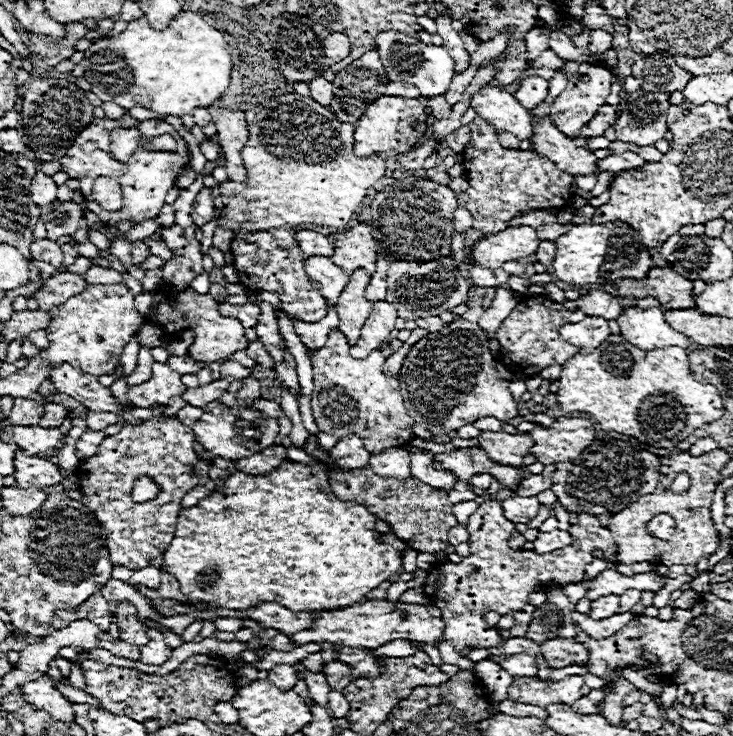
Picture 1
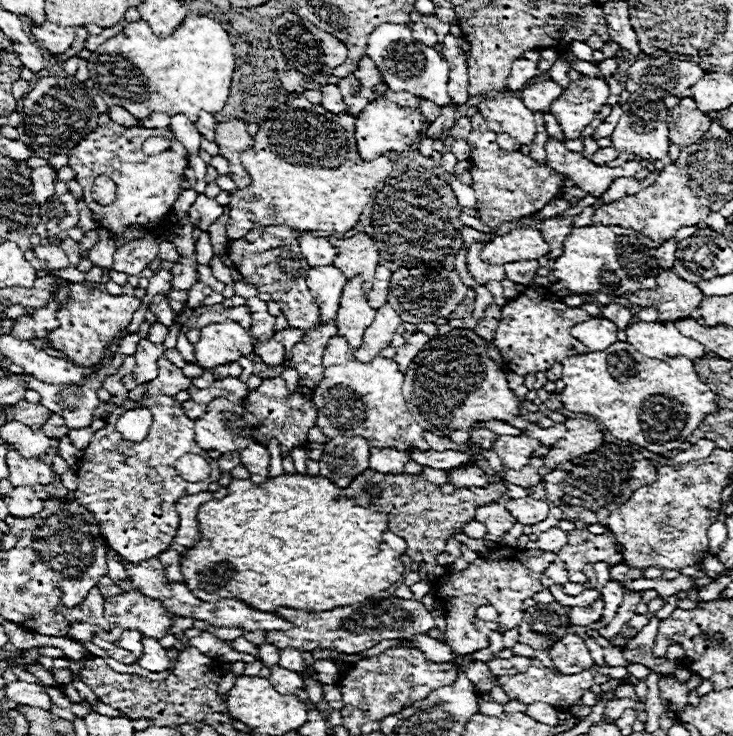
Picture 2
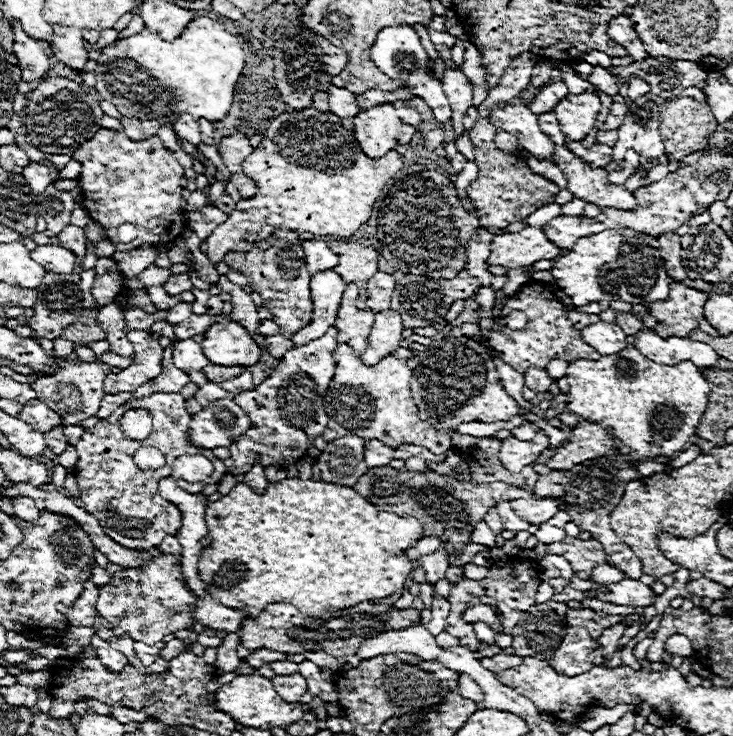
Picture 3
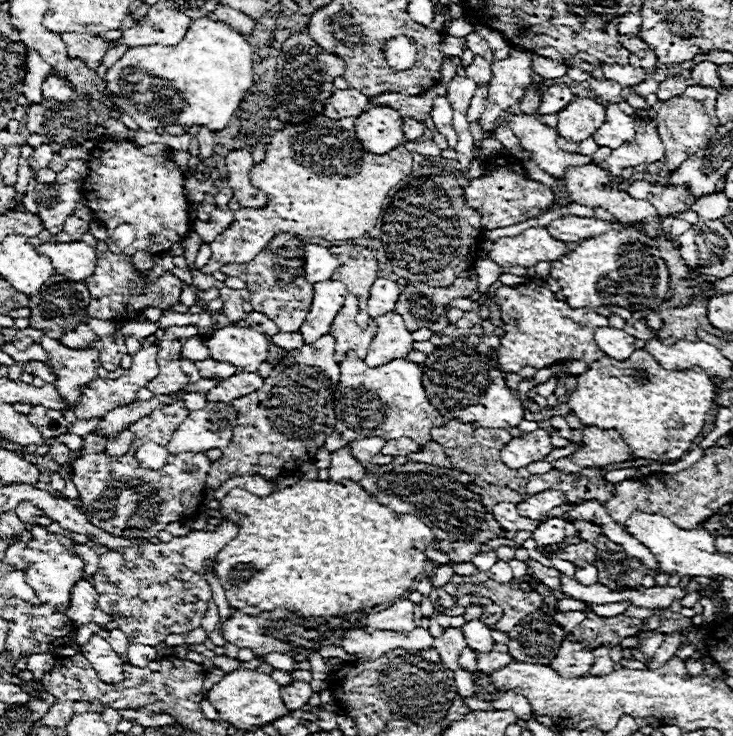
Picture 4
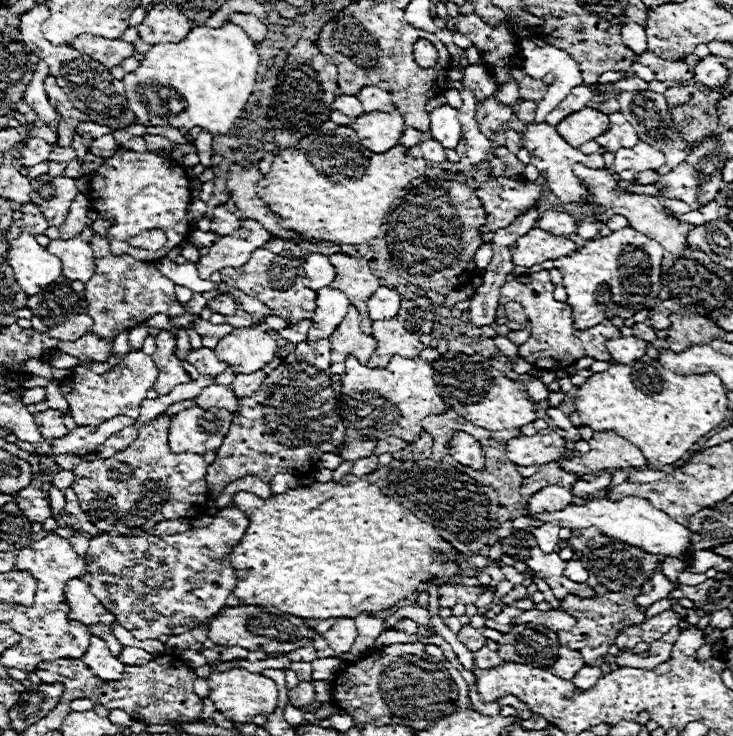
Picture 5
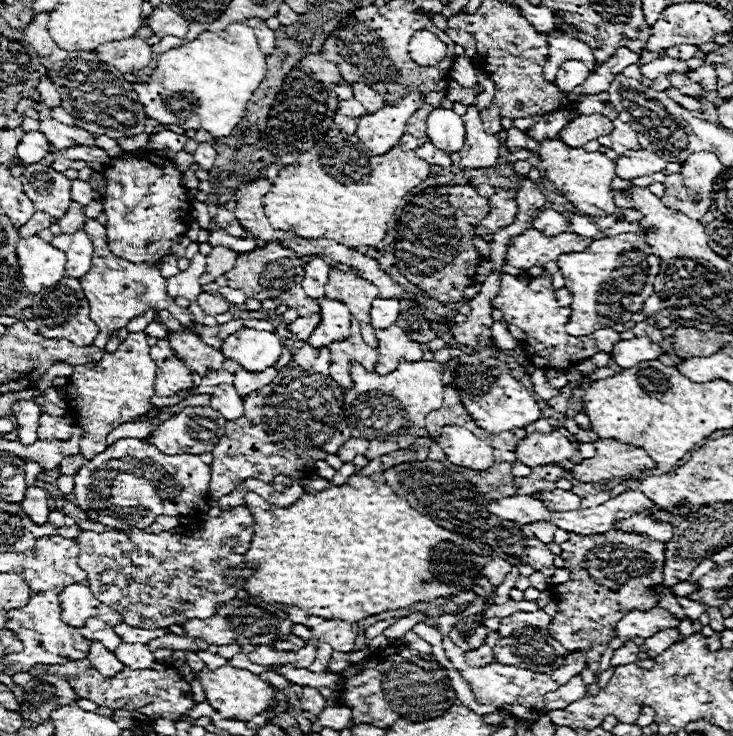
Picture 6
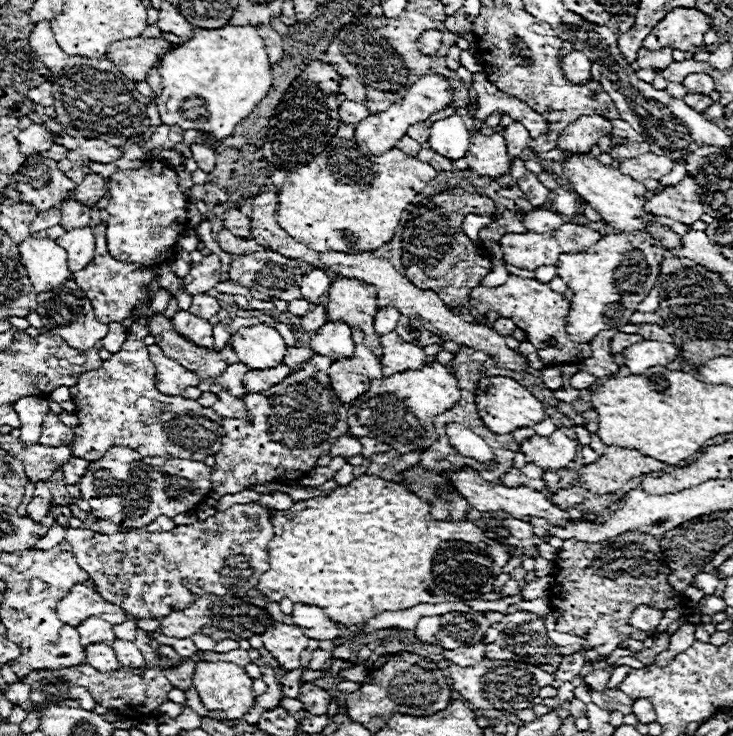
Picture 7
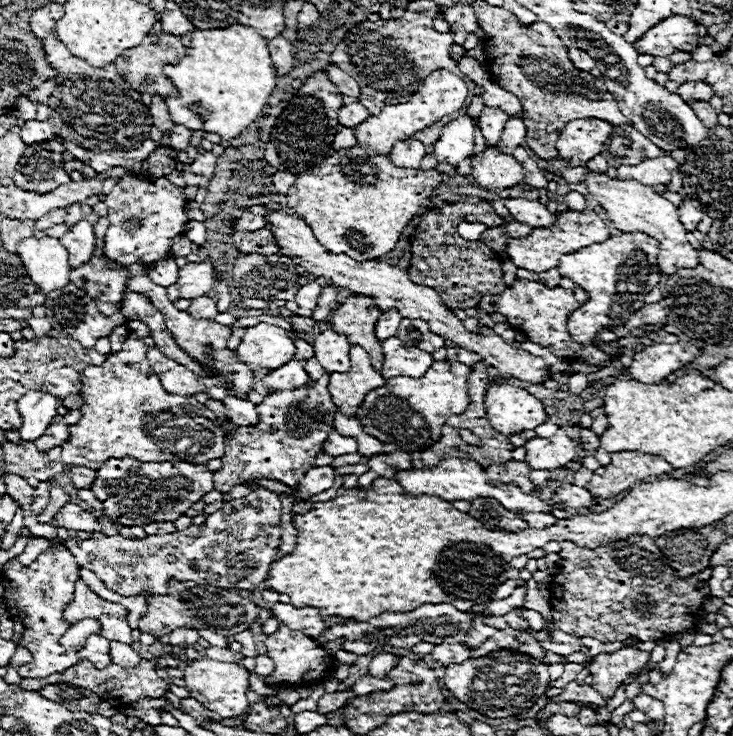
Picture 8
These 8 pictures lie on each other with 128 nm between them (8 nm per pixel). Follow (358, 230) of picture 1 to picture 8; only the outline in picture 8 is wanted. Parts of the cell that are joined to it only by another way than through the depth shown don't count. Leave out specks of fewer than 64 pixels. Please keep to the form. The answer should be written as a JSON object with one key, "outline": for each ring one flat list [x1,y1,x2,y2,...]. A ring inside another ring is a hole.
{"outline":[[354,294,338,304,338,308,330,316,330,324,334,332,340,332,348,338,350,346,360,344,370,354,372,366,380,372,384,354,382,354,382,344,374,334,378,316,380,310,376,308,372,298]]}

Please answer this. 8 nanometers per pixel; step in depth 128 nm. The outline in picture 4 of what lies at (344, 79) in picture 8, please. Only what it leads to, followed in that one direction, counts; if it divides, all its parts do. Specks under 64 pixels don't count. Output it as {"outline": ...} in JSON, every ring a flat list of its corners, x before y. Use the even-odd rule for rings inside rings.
{"outline":[[438,84,434,90,426,92,424,96,402,96,396,92,382,92,382,94,376,94,370,98,368,108,390,106,390,108,396,108,402,116,414,116,418,120,424,120,424,116,430,112,436,96,444,96,444,94,446,94,446,88,442,84]]}

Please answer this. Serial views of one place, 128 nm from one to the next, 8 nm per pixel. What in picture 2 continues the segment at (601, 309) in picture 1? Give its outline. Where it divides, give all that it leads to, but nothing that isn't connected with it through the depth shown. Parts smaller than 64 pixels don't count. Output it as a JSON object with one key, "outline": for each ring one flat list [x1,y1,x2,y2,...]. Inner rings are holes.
{"outline":[[608,304,608,306,602,306,602,316,606,320,612,320,614,324,618,324,620,330,626,330,628,328,628,322,632,322,632,314,628,308,620,306,620,304]]}

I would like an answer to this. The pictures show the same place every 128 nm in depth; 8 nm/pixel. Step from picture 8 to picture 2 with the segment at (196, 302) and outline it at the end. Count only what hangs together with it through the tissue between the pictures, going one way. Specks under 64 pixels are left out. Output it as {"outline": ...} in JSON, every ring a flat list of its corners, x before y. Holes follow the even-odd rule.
{"outline":[[214,256,212,258,212,262,210,262,210,268,212,268,212,272,214,272,214,276,220,280,220,282,224,282,224,284,234,284,232,282,232,278,230,278,230,268,226,268,224,264,222,264,222,260,220,260,220,256],[246,300,246,306,252,312,252,326,250,332,254,338,272,338,274,336,274,322,276,318,268,314,266,302,262,300]]}

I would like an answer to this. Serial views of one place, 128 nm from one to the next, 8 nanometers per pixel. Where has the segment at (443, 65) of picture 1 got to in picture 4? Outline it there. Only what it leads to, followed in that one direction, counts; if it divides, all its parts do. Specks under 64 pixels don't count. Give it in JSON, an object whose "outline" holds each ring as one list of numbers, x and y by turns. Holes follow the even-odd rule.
{"outline":[[400,36,400,38,394,38,388,48,386,48,386,58,390,62,392,68,396,70,406,70,410,68,414,62,416,62,416,48,414,48,414,42],[444,96,436,98,430,114,432,114,432,120,434,120,438,132,448,140,448,146,454,148,456,142,458,142,458,134,452,126,452,106,450,106,450,102]]}

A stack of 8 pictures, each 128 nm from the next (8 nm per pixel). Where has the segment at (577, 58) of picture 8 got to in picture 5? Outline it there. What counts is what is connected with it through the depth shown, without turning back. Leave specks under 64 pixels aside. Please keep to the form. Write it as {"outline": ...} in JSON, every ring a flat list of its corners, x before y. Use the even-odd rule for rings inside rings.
{"outline":[[524,38,522,41,523,68,534,79,542,79,547,73,554,72,556,80,548,86,546,96,538,102,534,122,540,124,544,118,568,96,572,88,582,84,578,62,553,46,538,38],[537,39,537,41,535,41],[537,44,545,44,540,47]]}

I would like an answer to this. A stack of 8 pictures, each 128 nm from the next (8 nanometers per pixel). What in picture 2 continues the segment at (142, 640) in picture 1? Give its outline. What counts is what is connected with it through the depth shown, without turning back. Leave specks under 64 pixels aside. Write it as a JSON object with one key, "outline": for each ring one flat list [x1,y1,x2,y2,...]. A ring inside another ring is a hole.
{"outline":[[126,630,122,632,120,640,116,642,120,648,132,652,136,656,136,660,142,656,142,634,136,632,136,630]]}

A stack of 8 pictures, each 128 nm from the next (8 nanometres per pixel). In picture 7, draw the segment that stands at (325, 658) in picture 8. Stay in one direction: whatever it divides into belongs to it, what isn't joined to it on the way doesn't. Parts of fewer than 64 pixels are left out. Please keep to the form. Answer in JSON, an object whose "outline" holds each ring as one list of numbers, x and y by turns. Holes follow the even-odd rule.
{"outline":[[274,622,274,626,262,636,264,648,278,660,284,670,300,668,300,656,308,646,308,638,298,626]]}

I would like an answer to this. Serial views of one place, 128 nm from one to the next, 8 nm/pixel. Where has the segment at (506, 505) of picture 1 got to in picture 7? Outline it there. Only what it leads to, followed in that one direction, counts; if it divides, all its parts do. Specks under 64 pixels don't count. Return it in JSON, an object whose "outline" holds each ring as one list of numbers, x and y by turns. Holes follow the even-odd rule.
{"outline":[[560,488,560,490,556,490,554,494,552,494,552,504,556,504,558,508,572,508,572,506,576,506,576,504,582,504,584,502,584,496,580,494,580,490,578,488,568,488,568,490,564,490,564,488]]}

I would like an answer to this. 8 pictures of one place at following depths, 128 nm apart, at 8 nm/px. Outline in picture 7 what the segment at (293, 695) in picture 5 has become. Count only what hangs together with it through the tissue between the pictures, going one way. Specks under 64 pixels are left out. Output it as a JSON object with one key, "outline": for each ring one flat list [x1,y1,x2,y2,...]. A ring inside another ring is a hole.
{"outline":[[302,684,298,700,304,704,304,710,308,710,310,714,322,716,322,714,326,714,326,710,332,702,332,696,314,684]]}

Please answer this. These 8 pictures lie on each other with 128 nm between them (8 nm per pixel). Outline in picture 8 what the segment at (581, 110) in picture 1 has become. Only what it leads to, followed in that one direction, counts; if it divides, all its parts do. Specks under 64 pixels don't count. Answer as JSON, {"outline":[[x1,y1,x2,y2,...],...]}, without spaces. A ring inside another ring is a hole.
{"outline":[[572,120,560,134,556,148,570,166,586,166,602,152,610,132,612,124,604,120]]}

